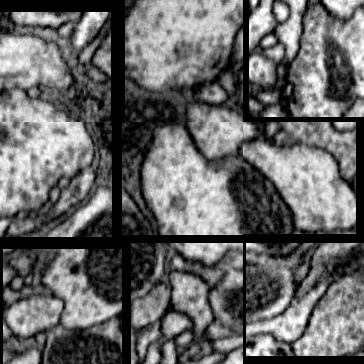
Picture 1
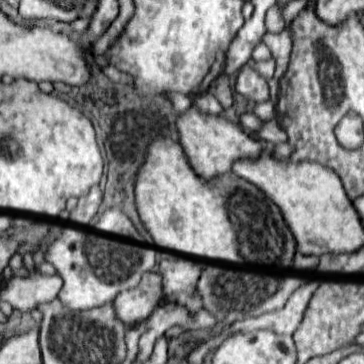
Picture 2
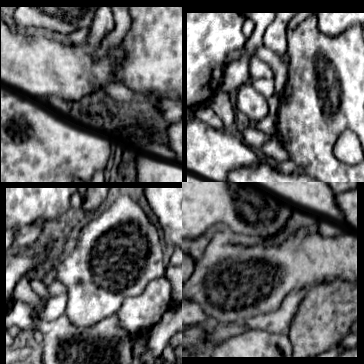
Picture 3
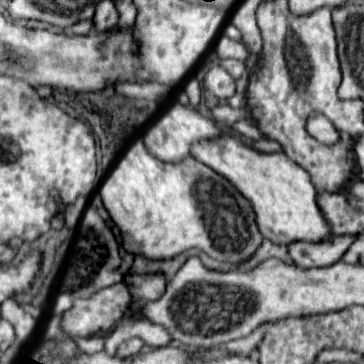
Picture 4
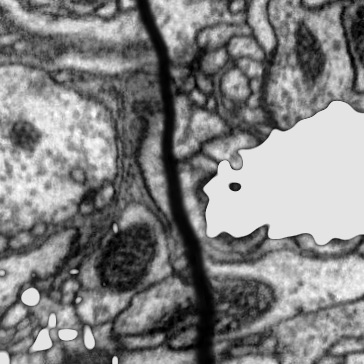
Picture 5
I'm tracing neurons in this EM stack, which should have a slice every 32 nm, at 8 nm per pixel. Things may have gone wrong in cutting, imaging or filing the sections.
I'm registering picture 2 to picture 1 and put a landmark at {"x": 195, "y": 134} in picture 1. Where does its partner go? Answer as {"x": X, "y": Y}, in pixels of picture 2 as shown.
{"x": 194, "y": 154}

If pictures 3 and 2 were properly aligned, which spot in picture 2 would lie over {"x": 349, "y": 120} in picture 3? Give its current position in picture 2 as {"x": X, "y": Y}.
{"x": 350, "y": 101}

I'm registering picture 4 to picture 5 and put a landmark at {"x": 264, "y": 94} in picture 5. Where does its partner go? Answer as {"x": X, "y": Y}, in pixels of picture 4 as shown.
{"x": 249, "y": 95}

